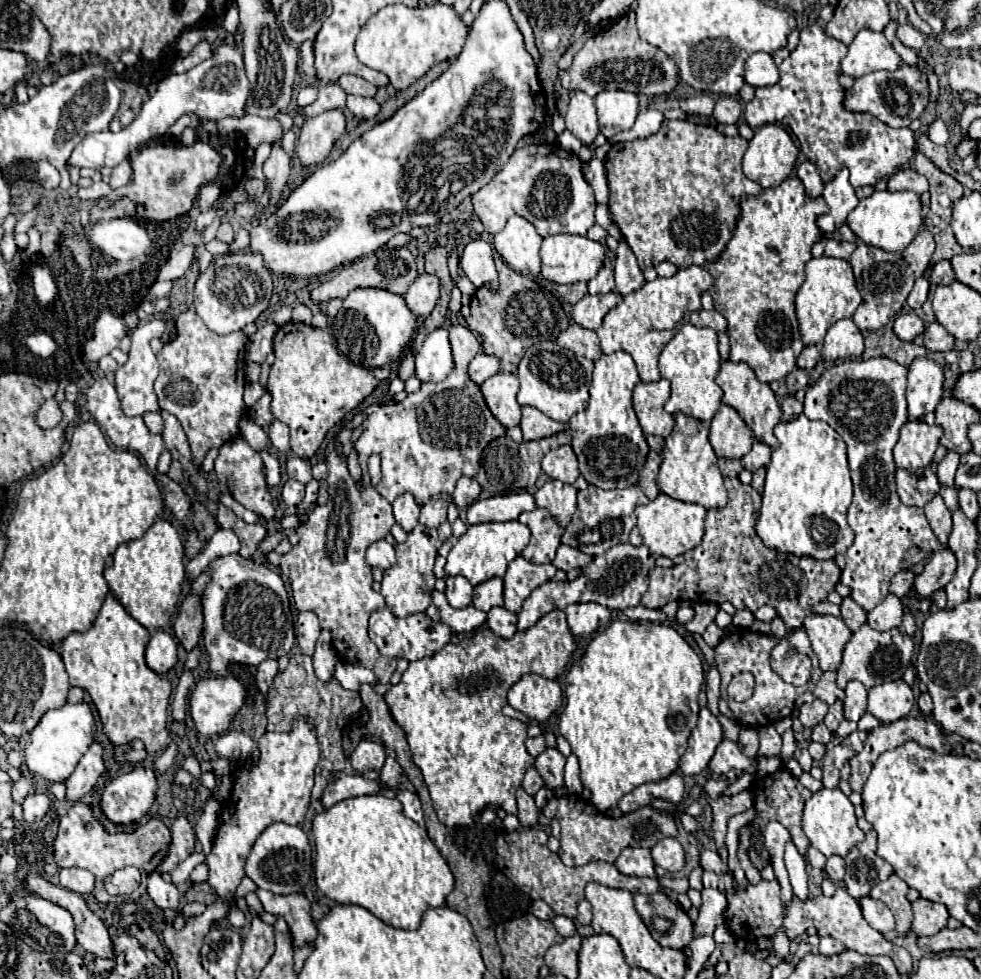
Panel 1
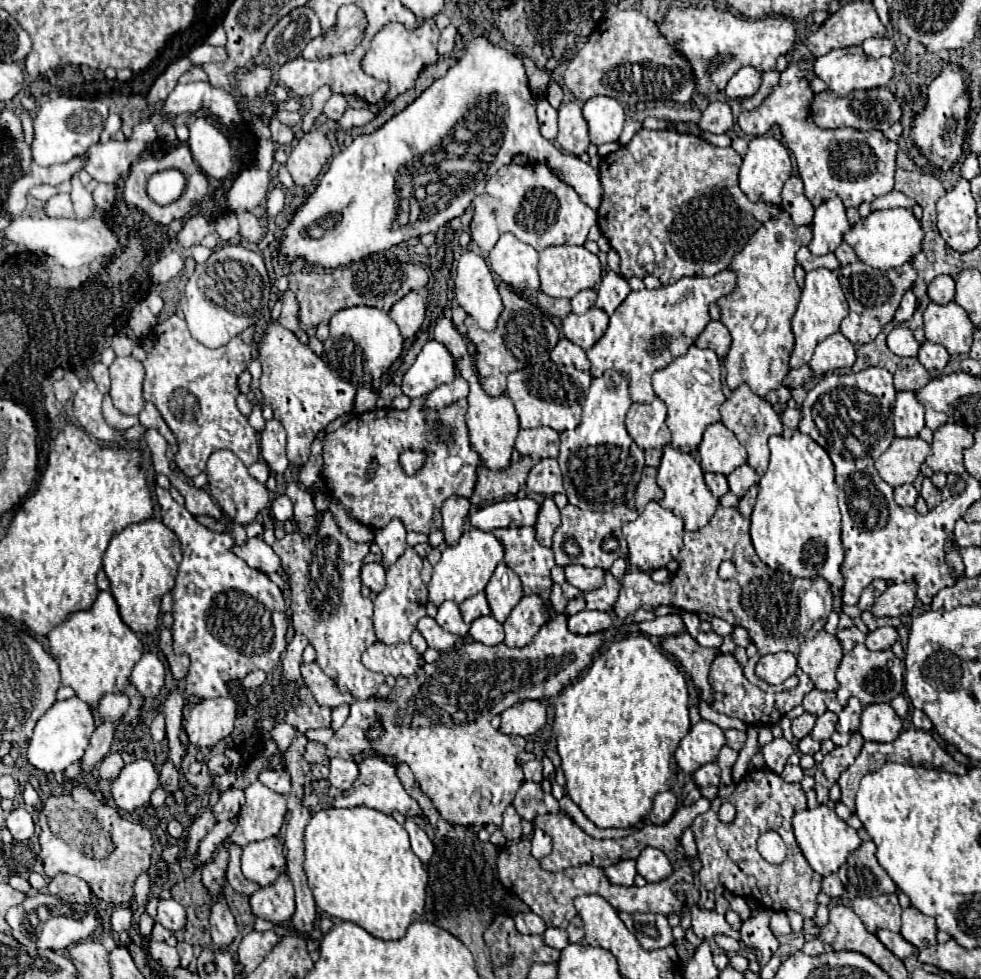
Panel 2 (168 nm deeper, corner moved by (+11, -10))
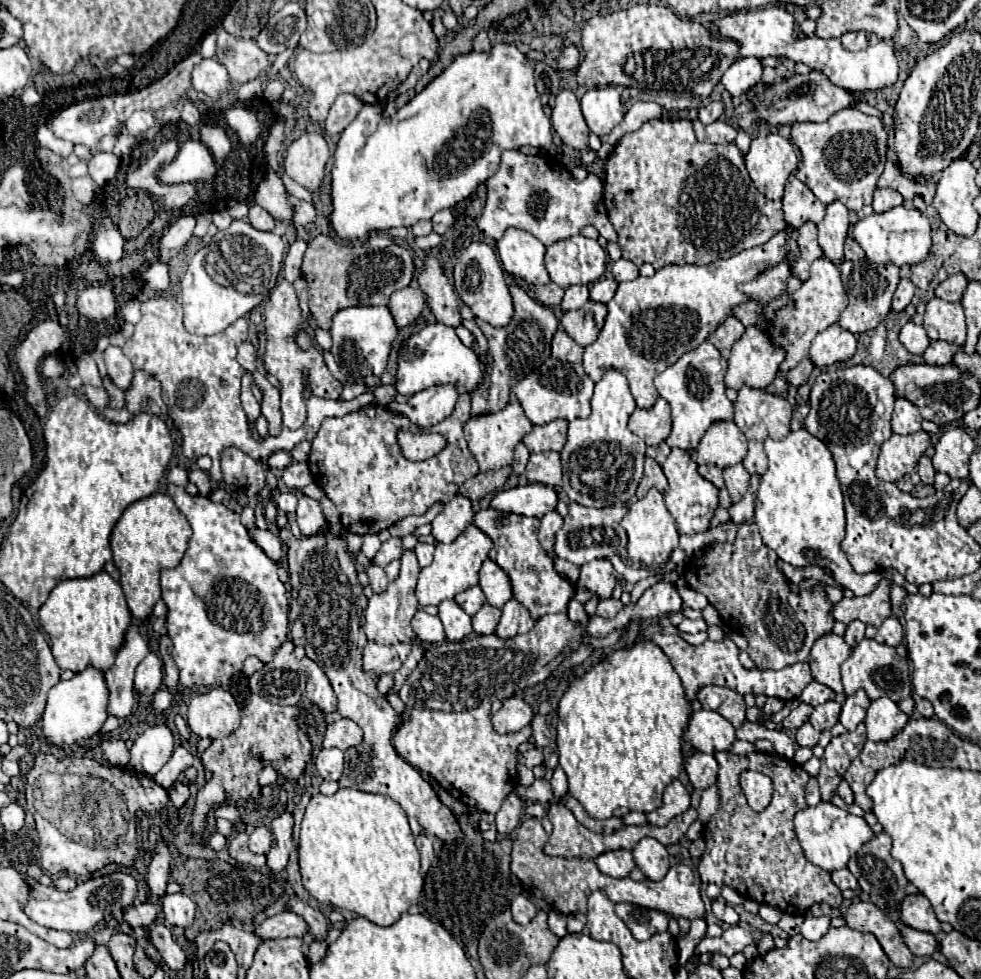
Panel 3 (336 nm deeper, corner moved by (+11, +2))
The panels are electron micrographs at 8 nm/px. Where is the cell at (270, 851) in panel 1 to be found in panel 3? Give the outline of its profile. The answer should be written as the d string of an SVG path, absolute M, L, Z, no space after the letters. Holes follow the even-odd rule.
M256 828L250 834L250 850L256 854L266 854L270 850L270 842L272 842L272 832L268 828Z

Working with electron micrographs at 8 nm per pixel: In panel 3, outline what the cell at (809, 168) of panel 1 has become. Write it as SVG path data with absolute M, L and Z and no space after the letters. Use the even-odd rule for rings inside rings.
M794 174L786 182L782 204L784 204L784 220L792 228L800 228L808 220L818 224L826 214L826 206Z

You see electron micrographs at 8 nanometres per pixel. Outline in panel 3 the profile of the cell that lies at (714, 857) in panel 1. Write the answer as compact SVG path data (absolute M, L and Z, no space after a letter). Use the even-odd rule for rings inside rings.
M642 838L632 850L636 866L644 872L648 880L662 880L670 866L670 856L666 846L654 838Z

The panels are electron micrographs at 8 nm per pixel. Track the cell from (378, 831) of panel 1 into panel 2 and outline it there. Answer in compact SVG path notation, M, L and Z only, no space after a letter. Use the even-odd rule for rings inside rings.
M326 808L316 812L306 826L304 872L308 876L308 886L320 912L332 918L350 920L376 938L400 940L406 934L408 926L424 914L428 886L426 866L418 856L414 856L406 830L392 816L374 808Z

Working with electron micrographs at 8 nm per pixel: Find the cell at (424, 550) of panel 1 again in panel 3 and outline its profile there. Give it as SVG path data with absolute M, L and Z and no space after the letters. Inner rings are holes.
M406 550L400 558L400 576L390 582L388 590L384 594L374 594L368 600L368 608L364 612L364 632L366 638L378 644L398 644L398 642L410 642L412 640L412 628L410 628L410 620L414 616L414 612L418 610L418 600L414 596L414 588L416 588L416 580L420 574L420 566L416 562L416 556L412 550Z

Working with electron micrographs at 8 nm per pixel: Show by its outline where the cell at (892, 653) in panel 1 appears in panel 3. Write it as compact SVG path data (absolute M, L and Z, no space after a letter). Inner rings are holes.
M864 638L852 652L852 656L842 664L842 684L846 690L846 696L854 694L856 690L866 690L870 700L878 698L890 698L894 702L900 702L908 696L912 696L912 682L910 682L910 666L908 660L900 658L896 648L890 648L886 644L878 644L876 640Z

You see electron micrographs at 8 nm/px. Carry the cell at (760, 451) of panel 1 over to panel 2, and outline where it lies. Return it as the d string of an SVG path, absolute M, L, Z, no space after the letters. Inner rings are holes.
M742 464L732 474L728 474L730 492L734 492L738 498L742 498L752 484L758 484L758 480L760 476L758 472L754 472L754 468L750 468L750 464Z

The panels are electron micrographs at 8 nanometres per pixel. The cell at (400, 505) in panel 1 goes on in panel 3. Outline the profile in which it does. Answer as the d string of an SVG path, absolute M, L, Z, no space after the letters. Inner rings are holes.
M390 538L388 542L384 542L380 546L376 556L372 558L372 564L378 564L378 566L384 568L392 560L400 560L400 556L402 556L402 540L400 538Z

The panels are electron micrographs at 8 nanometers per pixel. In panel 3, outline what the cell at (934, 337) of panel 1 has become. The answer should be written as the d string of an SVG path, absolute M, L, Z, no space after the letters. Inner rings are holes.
M936 340L936 342L932 342L932 344L928 346L928 350L924 352L924 362L930 364L930 366L944 366L944 364L950 364L956 350L958 350L956 344Z

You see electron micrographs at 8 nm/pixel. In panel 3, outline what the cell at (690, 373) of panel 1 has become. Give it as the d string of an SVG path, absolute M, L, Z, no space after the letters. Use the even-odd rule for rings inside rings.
M704 342L654 378L654 386L660 398L664 398L672 408L672 432L666 438L666 444L670 448L692 452L698 448L700 438L714 422L734 418L734 406L726 398L726 388L724 388L726 368L728 364L714 348L714 344Z

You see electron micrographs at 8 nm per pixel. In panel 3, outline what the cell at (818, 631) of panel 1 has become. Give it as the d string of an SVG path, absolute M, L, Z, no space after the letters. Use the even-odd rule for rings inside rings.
M828 634L816 640L808 656L808 664L812 668L814 680L834 690L838 702L844 702L846 698L842 682L840 682L840 666L850 656L850 652L852 648L844 642L844 638L836 634Z

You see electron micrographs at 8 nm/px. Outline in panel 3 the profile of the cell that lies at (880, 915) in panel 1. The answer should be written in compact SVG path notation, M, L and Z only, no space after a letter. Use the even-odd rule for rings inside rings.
M900 926L902 936L906 946L916 954L916 956L932 956L938 950L938 940L934 938L934 934L928 932L920 932L908 926Z

